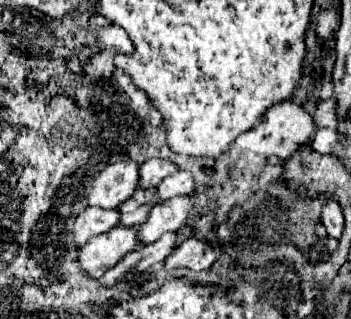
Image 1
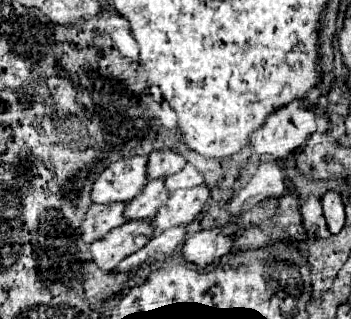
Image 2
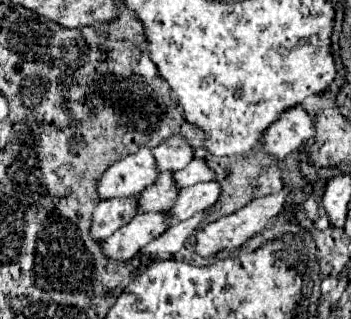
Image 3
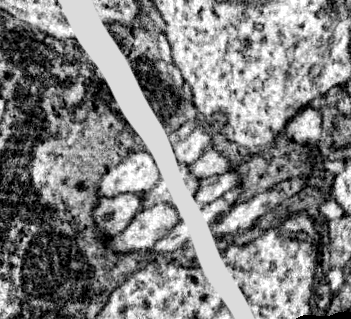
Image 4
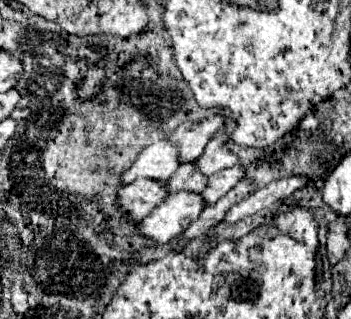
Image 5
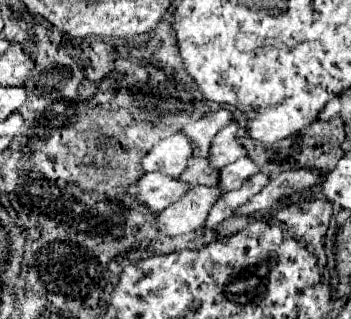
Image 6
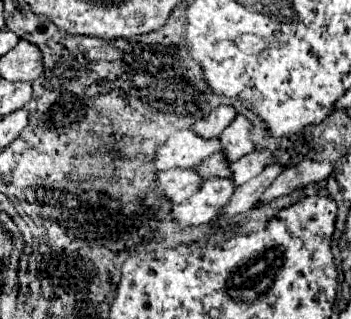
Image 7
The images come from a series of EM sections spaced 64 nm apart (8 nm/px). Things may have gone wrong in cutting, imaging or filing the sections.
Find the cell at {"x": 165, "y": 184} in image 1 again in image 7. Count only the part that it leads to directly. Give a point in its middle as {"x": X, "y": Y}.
{"x": 235, "y": 142}

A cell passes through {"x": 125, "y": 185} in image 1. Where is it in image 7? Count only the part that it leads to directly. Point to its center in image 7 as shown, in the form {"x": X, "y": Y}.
{"x": 185, "y": 150}

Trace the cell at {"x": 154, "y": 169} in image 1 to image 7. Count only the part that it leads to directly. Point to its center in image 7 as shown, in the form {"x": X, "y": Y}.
{"x": 212, "y": 127}

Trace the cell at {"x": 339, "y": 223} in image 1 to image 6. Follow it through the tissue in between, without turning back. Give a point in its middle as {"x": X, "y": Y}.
{"x": 345, "y": 185}

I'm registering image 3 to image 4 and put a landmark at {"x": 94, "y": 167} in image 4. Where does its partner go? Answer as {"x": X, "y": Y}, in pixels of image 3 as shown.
{"x": 104, "y": 161}

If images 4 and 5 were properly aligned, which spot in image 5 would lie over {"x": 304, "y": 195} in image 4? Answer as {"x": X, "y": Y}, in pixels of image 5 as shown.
{"x": 293, "y": 201}

